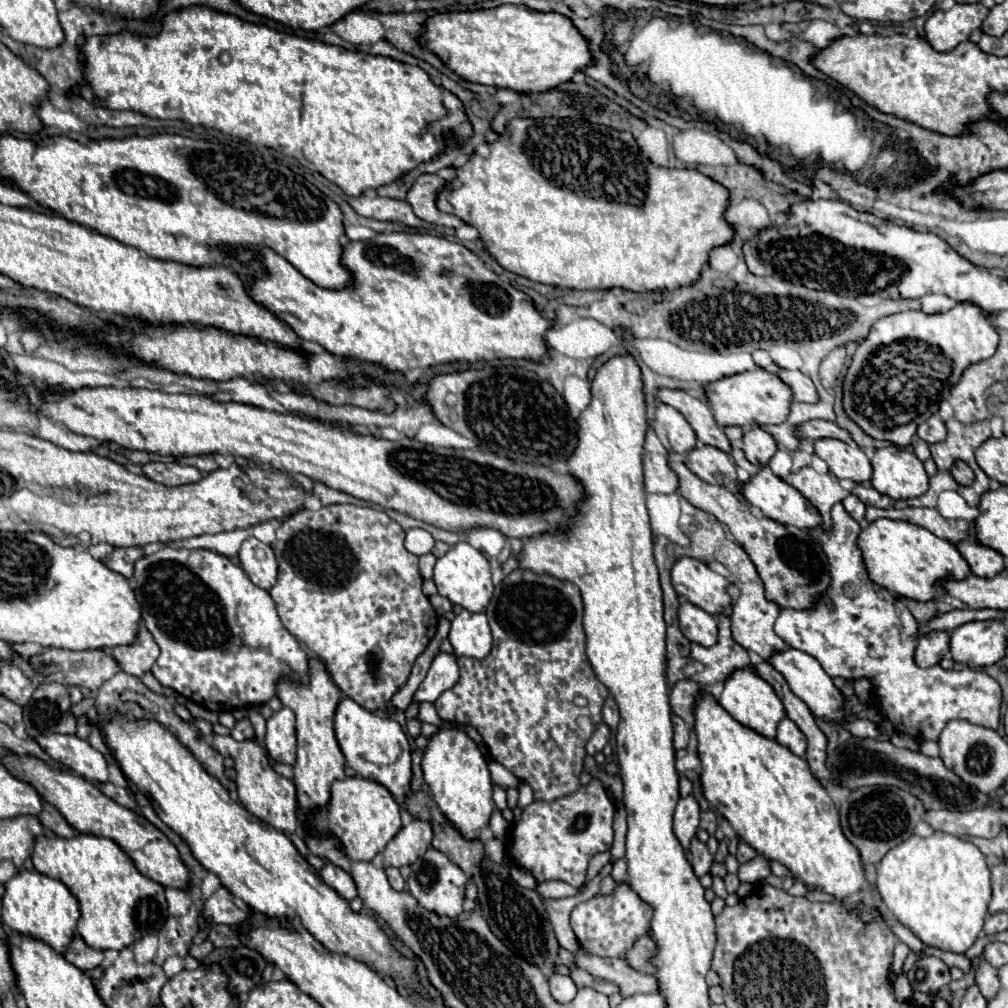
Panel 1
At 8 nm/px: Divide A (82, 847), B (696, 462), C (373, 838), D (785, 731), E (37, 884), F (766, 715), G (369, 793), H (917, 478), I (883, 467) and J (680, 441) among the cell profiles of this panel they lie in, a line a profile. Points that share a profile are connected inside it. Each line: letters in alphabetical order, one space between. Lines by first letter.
A
B
C G
D
E
F
H I
J

